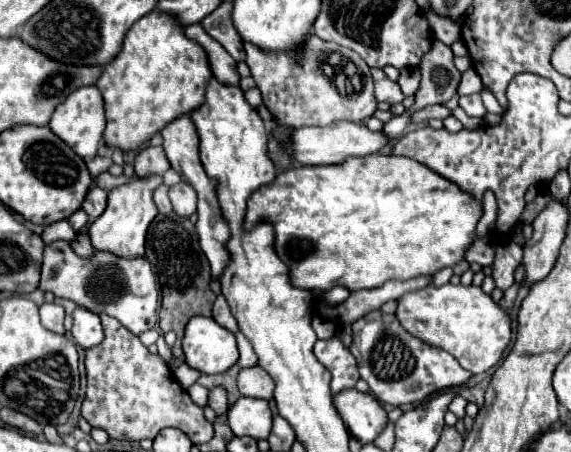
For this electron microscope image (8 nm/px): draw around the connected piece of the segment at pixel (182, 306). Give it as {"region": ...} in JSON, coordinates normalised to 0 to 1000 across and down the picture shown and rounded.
{"region":[[[308,471],[294,476],[273,476],[259,507],[259,533],[256,533],[256,564],[252,564],[277,600],[277,617],[284,631],[284,684],[280,684],[280,728],[305,732],[312,741],[301,781],[305,781],[305,812],[312,812],[322,799],[319,777],[319,746],[326,715],[343,697],[368,701],[371,675],[378,666],[378,653],[364,639],[368,622],[368,582],[361,564],[350,551],[343,502],[333,485],[312,480]]]}

